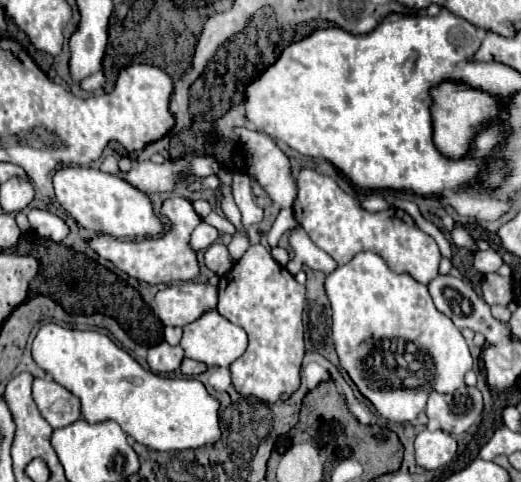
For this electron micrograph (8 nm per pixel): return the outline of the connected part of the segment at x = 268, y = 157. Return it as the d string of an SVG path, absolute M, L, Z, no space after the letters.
M233 128L233 132L239 136L243 142L243 150L247 154L247 174L253 176L261 188L269 194L269 198L279 206L279 208L291 208L297 196L297 182L291 174L291 162L289 158L279 150L279 146L265 134L253 132L247 128Z

